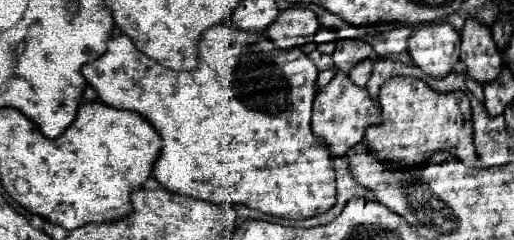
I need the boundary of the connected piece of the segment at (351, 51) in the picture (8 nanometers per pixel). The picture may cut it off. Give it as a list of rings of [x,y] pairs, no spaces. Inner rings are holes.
[[[341,40],[333,52],[333,62],[337,70],[349,74],[351,66],[357,66],[357,60],[373,58],[373,48],[361,40]]]

